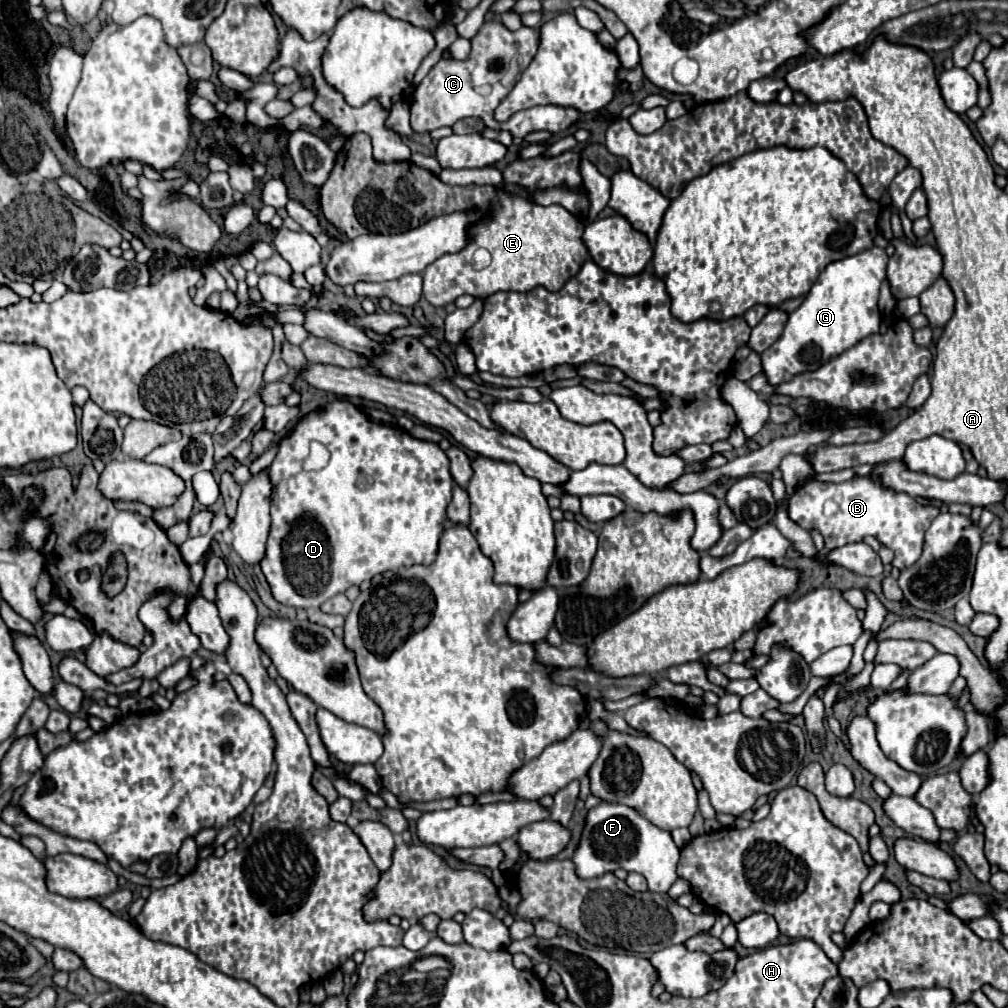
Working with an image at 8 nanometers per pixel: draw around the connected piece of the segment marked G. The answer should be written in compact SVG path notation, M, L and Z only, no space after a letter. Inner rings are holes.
M871 247L853 257L833 261L821 271L819 283L811 287L803 303L789 315L781 337L761 353L769 381L785 381L793 373L813 371L831 355L839 355L879 331L881 315L877 311L877 297L885 279L887 261L885 249Z

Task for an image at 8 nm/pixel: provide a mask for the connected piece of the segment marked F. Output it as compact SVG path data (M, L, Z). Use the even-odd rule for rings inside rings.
M601 801L597 807L587 811L581 841L571 861L575 865L577 877L581 879L595 879L611 873L619 863L621 869L633 869L635 873L643 875L649 883L649 891L667 893L677 879L675 867L679 861L679 847L675 845L669 831L651 825L637 809L621 803Z

